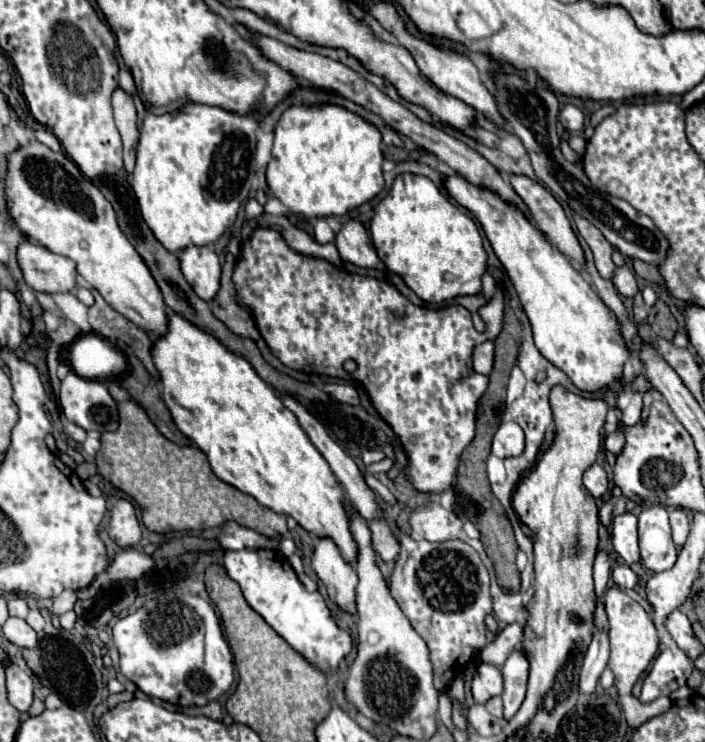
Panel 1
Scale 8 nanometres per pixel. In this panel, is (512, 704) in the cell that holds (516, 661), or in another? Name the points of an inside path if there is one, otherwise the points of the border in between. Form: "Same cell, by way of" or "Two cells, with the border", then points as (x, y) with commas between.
Same cell, by way of (522, 683)

